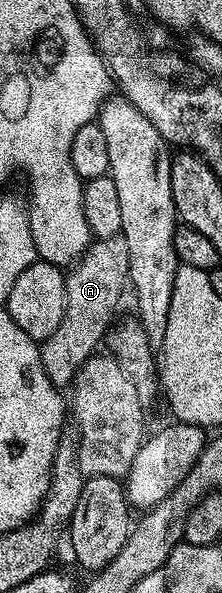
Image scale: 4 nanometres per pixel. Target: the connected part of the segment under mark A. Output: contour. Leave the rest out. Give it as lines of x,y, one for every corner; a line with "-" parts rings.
120,235
91,240
90,246
66,273
64,319
60,319
60,327
56,327
56,331
52,331
52,335
40,345
44,371
55,389
62,391
65,385
66,388
73,386
74,376
80,367
88,358
95,356
97,349
94,348
105,342
115,320
114,308
122,292
127,292
129,279
128,247

